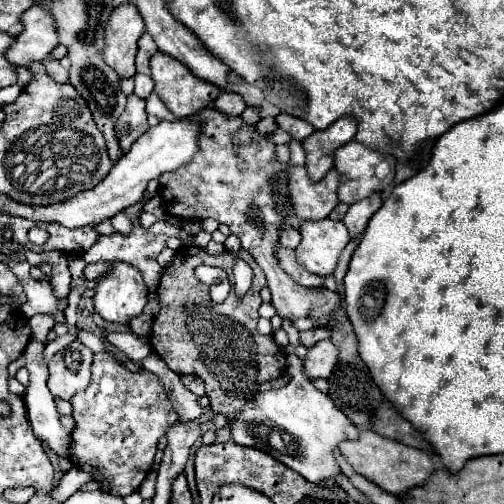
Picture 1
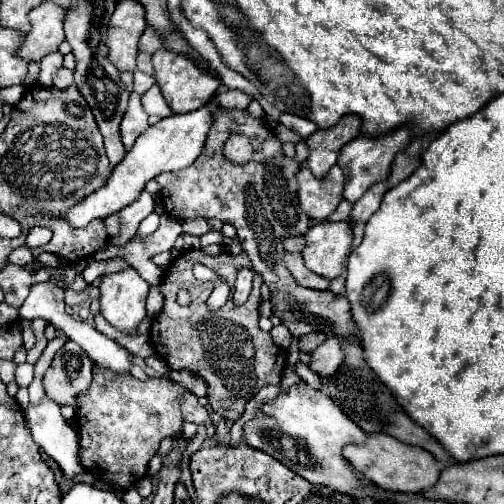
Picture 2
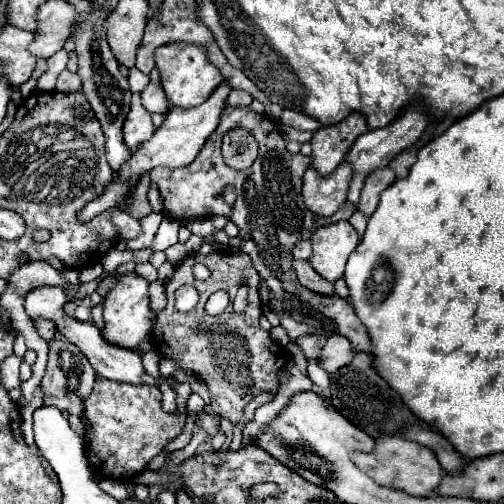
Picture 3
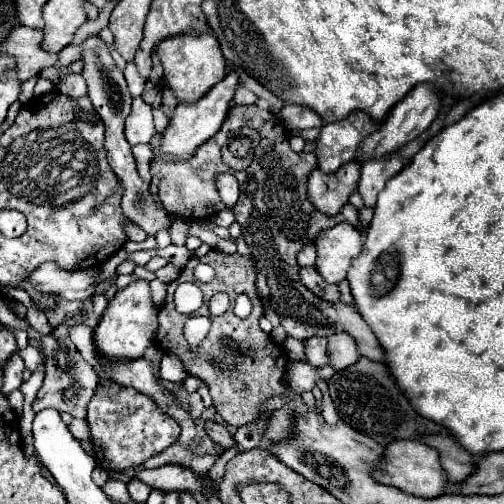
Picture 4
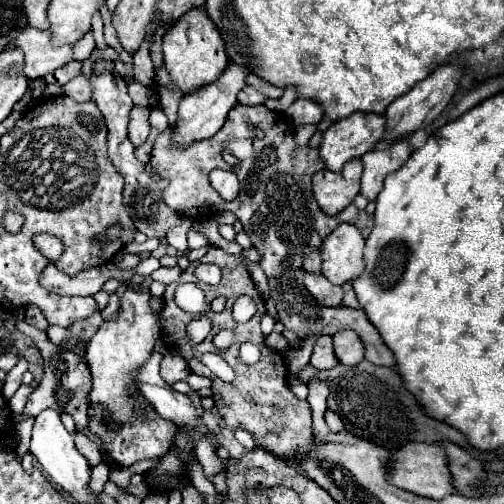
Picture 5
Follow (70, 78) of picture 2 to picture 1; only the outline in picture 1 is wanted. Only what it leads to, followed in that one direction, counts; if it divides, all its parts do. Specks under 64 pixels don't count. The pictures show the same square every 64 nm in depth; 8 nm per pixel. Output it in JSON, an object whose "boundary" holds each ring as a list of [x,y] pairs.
{"boundary":[[[44,60],[42,64],[46,66],[46,72],[48,72],[48,76],[50,76],[54,82],[58,82],[58,84],[66,84],[66,82],[70,80],[70,78],[68,78],[68,76],[70,76],[68,70],[62,68],[58,60],[52,60],[52,62],[50,62],[50,60]]]}

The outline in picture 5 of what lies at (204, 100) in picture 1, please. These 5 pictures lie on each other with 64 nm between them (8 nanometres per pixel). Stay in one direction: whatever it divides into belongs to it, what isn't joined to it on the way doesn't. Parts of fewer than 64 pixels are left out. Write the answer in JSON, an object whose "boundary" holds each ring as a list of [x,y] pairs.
{"boundary":[[[204,6],[192,8],[182,18],[178,18],[172,28],[166,30],[162,38],[162,54],[164,54],[164,66],[168,68],[174,84],[184,92],[194,92],[196,88],[210,84],[218,78],[218,74],[228,66],[230,58],[226,52],[226,44],[216,30],[216,24],[210,20]]]}

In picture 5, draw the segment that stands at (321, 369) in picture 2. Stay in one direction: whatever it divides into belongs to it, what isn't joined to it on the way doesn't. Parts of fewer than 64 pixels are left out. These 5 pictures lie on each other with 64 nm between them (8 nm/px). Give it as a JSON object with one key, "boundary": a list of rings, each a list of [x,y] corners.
{"boundary":[[[340,330],[334,334],[334,348],[336,356],[342,364],[356,366],[364,360],[364,342],[352,330]]]}

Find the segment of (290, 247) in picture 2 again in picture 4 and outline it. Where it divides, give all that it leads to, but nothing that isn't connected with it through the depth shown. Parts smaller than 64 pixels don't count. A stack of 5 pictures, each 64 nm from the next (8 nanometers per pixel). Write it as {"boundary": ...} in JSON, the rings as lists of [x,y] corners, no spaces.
{"boundary":[[[304,246],[304,248],[300,250],[298,264],[300,264],[302,268],[314,268],[314,266],[316,266],[316,250],[314,250],[314,246]]]}

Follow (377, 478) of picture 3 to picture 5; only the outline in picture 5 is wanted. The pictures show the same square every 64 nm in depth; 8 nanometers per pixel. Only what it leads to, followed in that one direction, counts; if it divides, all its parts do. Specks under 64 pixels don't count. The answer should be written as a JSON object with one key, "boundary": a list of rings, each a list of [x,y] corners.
{"boundary":[[[404,444],[404,448],[400,448],[394,454],[394,462],[388,472],[388,480],[394,486],[400,486],[412,494],[432,498],[432,500],[442,500],[444,496],[450,496],[456,492],[452,474],[448,468],[448,460],[446,460],[444,448],[440,444]]]}

